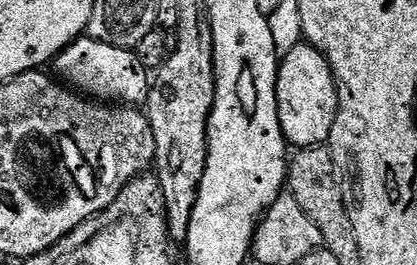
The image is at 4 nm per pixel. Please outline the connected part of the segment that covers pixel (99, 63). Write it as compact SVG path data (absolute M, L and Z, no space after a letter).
M80 37L75 42L70 43L60 55L55 56L53 60L54 74L66 86L90 97L95 101L106 101L111 105L139 105L146 100L149 90L149 71L148 68L141 65L138 54L134 50L126 47L114 47L105 45L101 41L90 37Z

